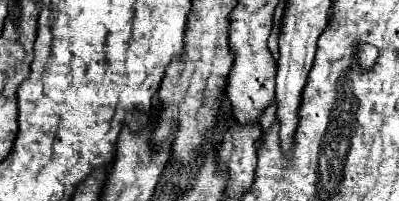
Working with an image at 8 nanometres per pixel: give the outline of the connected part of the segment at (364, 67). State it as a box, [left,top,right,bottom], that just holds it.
[355,45,377,73]

